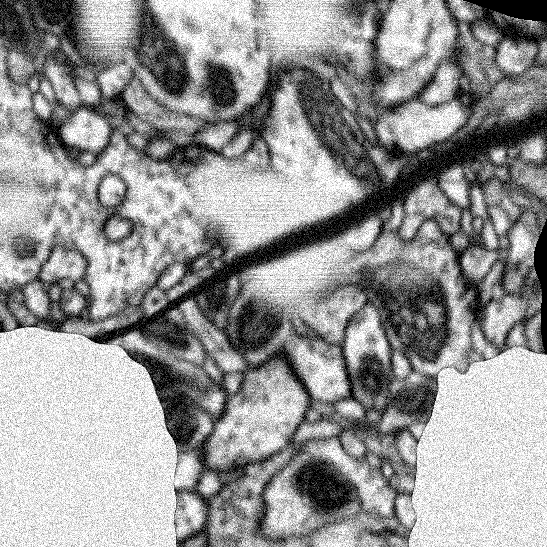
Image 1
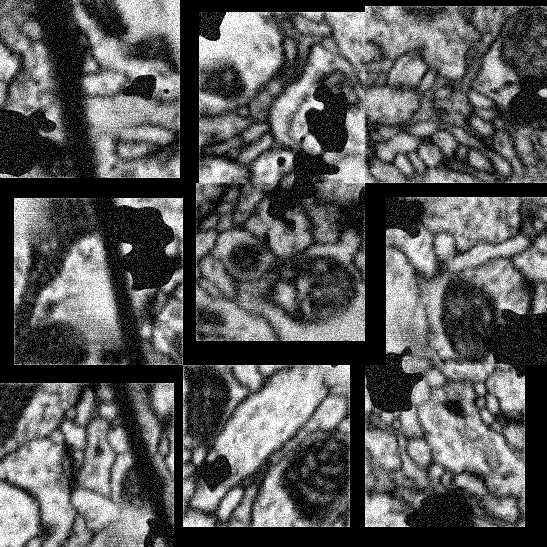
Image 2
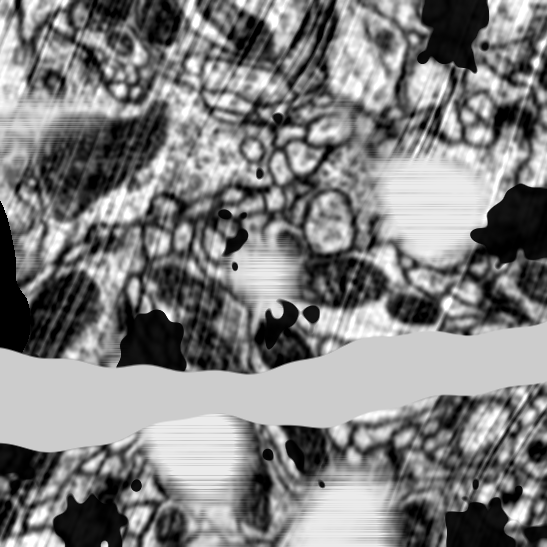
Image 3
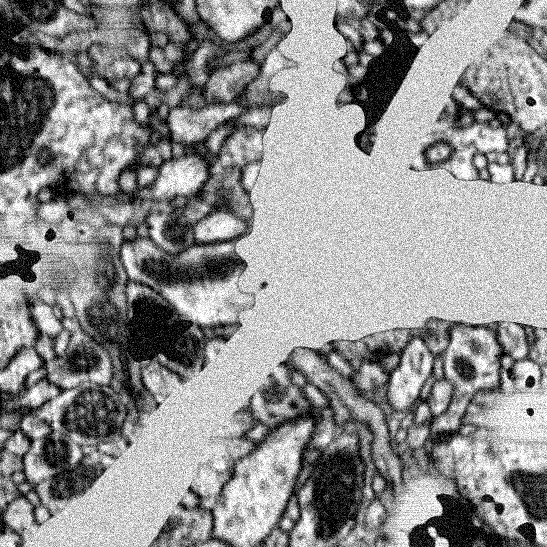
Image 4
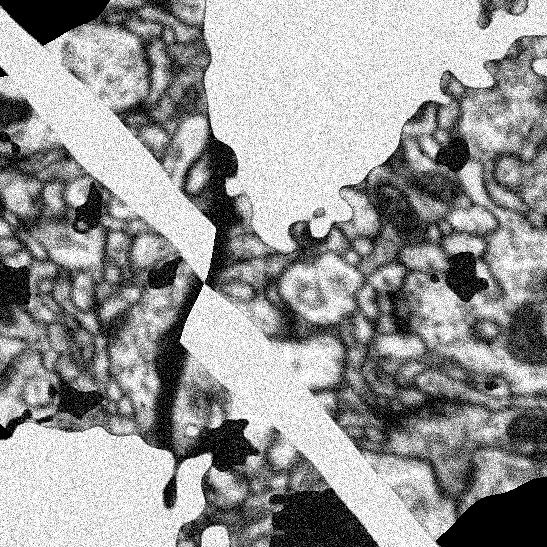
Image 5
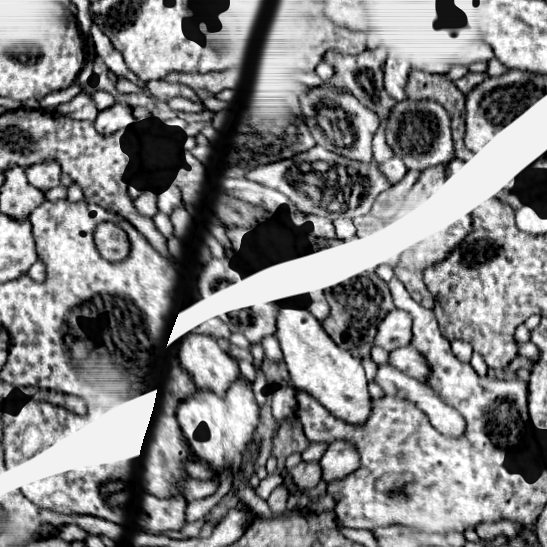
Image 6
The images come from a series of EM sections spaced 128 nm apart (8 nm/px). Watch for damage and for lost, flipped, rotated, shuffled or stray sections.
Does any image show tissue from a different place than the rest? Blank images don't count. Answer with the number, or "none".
none

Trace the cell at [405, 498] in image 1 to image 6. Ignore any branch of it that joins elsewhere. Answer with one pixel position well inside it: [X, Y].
[43, 175]

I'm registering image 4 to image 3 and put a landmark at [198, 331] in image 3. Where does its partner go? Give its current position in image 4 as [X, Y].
[92, 311]

